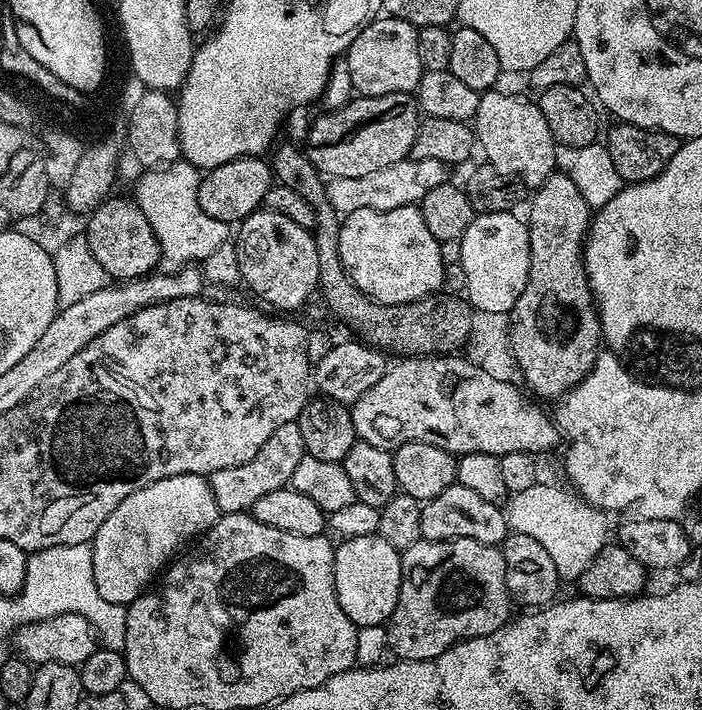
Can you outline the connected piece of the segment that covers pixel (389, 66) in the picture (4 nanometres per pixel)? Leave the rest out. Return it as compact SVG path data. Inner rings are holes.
M387 14L371 20L354 38L346 61L353 90L362 96L381 96L399 92L415 93L424 77L425 68L419 56L419 31L413 24Z

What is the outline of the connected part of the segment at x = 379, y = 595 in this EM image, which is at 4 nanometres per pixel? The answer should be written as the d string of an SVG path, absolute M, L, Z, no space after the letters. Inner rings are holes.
M378 534L350 536L339 543L335 545L334 554L334 590L338 606L346 610L346 618L350 618L357 629L387 625L394 614L402 582L401 549L390 546L390 542Z

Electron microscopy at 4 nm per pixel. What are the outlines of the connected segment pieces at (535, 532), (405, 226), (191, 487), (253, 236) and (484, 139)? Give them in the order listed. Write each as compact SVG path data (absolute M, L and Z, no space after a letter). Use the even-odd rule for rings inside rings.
M537 483L529 489L513 493L506 504L506 515L512 532L528 534L545 547L561 581L574 582L607 545L610 538L609 517L577 495L570 495L561 488L559 485Z
M415 204L398 210L354 210L341 219L338 254L346 274L371 300L405 304L439 293L446 269L440 241L430 234L426 218Z
M174 474L174 478L162 478L158 482L150 482L150 486L142 490L134 490L134 494L118 502L110 518L102 522L95 538L90 542L94 586L98 586L98 594L111 604L125 606L132 604L143 592L149 591L153 581L165 571L169 561L181 551L179 548L187 540L195 541L203 536L208 529L215 526L221 515L220 507L218 502L214 502L214 494L210 490L207 479L198 474Z
M267 210L251 212L238 225L240 237L234 240L238 250L238 266L243 287L248 287L260 300L265 300L274 308L281 308L281 313L288 314L291 308L300 308L318 288L318 250L315 235L309 229L298 226L298 222L290 222L286 214L278 214Z
M489 90L481 95L474 117L474 140L484 151L483 159L503 176L522 183L528 190L535 190L557 171L556 152L558 145L542 118L542 110L535 99L511 96L501 90Z

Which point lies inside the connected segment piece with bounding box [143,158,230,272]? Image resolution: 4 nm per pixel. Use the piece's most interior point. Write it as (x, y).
(186, 232)

